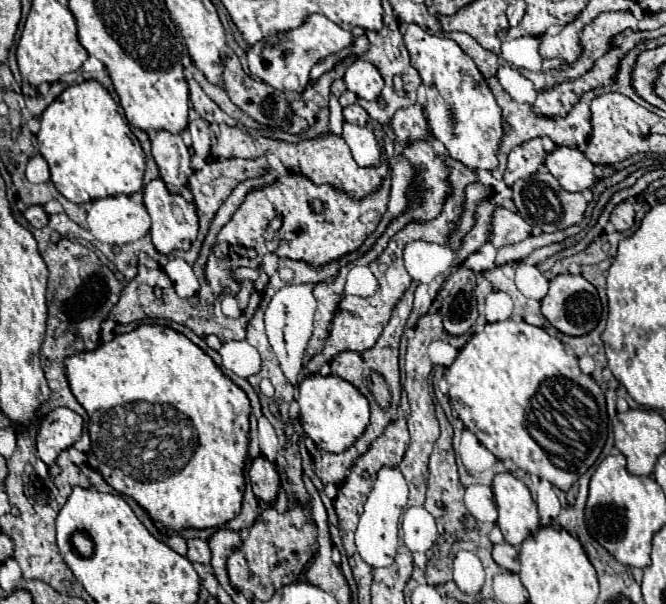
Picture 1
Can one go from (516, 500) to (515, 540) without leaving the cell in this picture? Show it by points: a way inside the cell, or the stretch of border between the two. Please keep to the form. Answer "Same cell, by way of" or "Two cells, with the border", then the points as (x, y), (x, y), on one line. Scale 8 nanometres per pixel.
Same cell, by way of (513, 520)

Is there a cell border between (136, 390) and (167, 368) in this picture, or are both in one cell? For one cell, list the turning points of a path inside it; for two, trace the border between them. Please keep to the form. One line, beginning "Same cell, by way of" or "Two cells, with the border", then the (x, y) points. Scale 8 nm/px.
Same cell, by way of (153, 384)

